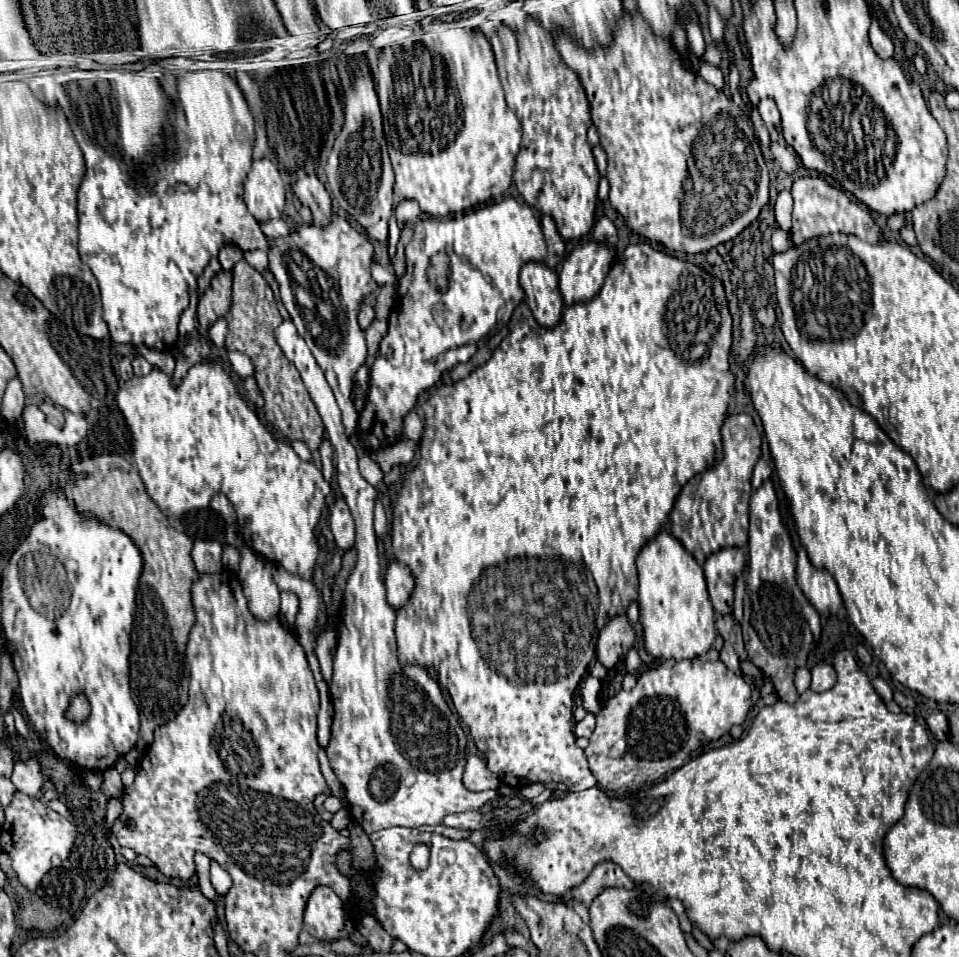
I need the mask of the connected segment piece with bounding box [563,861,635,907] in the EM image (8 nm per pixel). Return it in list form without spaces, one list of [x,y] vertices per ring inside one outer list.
[[[599,863],[593,873],[581,883],[577,885],[575,889],[571,889],[565,897],[563,897],[563,903],[567,905],[577,905],[577,903],[583,903],[585,907],[591,905],[591,901],[607,887],[623,887],[623,889],[633,889],[635,883],[623,873],[623,869],[615,863]]]

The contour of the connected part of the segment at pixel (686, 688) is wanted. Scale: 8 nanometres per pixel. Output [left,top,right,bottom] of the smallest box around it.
[585,661,751,793]

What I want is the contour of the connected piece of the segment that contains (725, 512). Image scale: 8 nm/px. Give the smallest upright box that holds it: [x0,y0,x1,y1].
[669,415,761,565]

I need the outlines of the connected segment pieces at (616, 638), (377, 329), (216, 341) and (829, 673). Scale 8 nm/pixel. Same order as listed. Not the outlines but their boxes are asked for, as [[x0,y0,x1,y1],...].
[[597,615,635,669],[365,319,387,355],[209,317,227,347],[811,663,837,691]]

